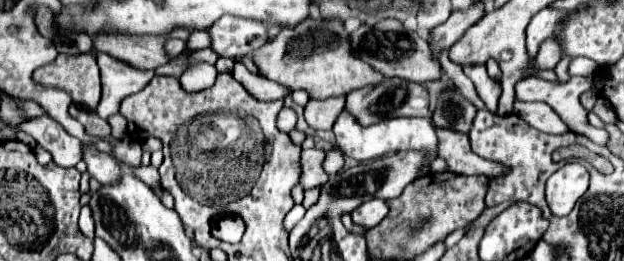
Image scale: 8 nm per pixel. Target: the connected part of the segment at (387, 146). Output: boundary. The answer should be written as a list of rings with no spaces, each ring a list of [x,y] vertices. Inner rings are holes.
[[[342,111],[340,117],[336,119],[332,131],[336,135],[336,141],[342,149],[342,153],[356,159],[356,161],[368,161],[368,159],[378,159],[378,157],[388,155],[388,153],[418,149],[418,151],[427,153],[427,158],[430,160],[421,168],[422,175],[427,175],[431,171],[431,163],[438,156],[438,137],[436,137],[428,119],[388,119],[382,123],[374,123],[370,127],[360,127],[352,115]]]

